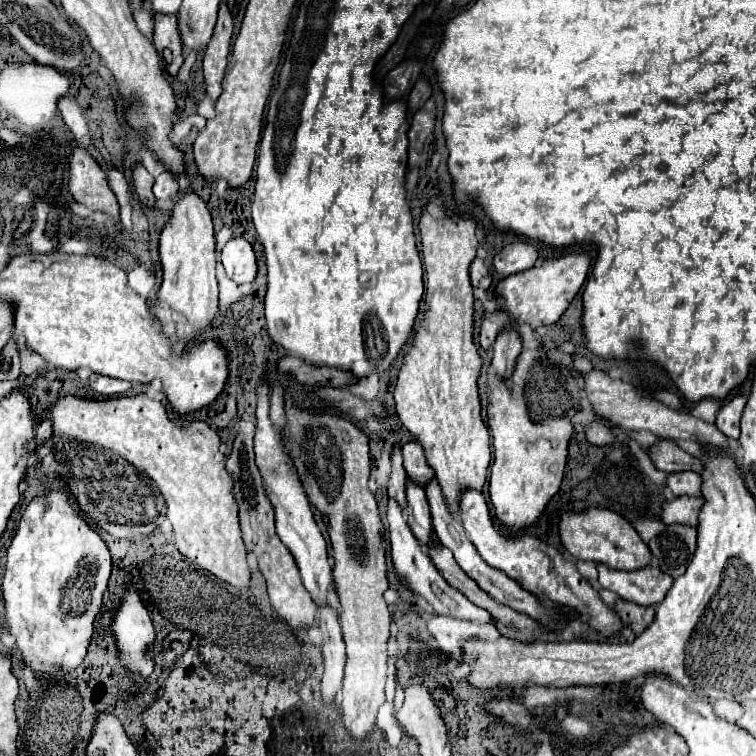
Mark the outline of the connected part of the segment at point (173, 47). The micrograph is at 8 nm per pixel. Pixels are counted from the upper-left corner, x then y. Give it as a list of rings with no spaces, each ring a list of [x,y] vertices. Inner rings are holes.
[[[159,12],[153,16],[153,44],[163,58],[165,70],[175,76],[183,64],[183,46],[177,28],[177,16]]]

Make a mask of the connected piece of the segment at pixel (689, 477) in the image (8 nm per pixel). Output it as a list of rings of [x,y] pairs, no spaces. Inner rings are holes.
[[[673,472],[667,476],[667,486],[675,496],[701,496],[703,476],[697,472]]]

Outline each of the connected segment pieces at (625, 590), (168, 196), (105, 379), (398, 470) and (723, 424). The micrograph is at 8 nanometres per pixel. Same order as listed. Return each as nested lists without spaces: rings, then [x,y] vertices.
[[[599,564],[597,570],[599,570],[599,584],[603,588],[613,590],[623,600],[635,602],[639,606],[657,606],[673,584],[673,578],[663,574],[655,566],[647,566],[635,572],[621,572]]]
[[[159,174],[155,178],[155,184],[153,184],[153,194],[155,194],[155,208],[161,210],[161,212],[167,212],[169,210],[169,202],[177,196],[177,190],[179,190],[179,182],[175,182],[173,174]]]
[[[91,374],[89,384],[91,384],[93,390],[97,390],[99,394],[105,394],[105,396],[125,394],[125,392],[131,390],[131,382],[119,380],[119,378],[109,378],[109,376],[103,376],[103,374]]]
[[[395,448],[391,460],[393,460],[393,472],[391,472],[391,482],[389,482],[389,498],[395,498],[397,504],[405,510],[407,508],[407,494],[405,494],[407,474],[403,468],[403,458],[401,458],[399,448]]]
[[[735,396],[717,414],[717,422],[715,424],[729,438],[739,438],[739,420],[741,420],[745,402],[747,402],[745,396]]]

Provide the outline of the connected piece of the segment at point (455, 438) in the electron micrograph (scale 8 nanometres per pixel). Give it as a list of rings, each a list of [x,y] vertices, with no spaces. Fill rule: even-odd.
[[[425,210],[419,222],[421,234],[421,258],[425,270],[425,296],[423,296],[423,320],[415,332],[413,346],[405,354],[405,362],[399,370],[395,386],[395,406],[397,416],[403,426],[423,444],[429,466],[435,470],[435,478],[443,488],[451,512],[457,512],[457,496],[465,486],[481,490],[487,478],[487,468],[491,460],[491,440],[489,430],[481,418],[481,402],[477,378],[483,360],[473,344],[473,292],[469,282],[469,264],[475,258],[477,238],[475,222],[465,218],[443,218],[435,220]]]

